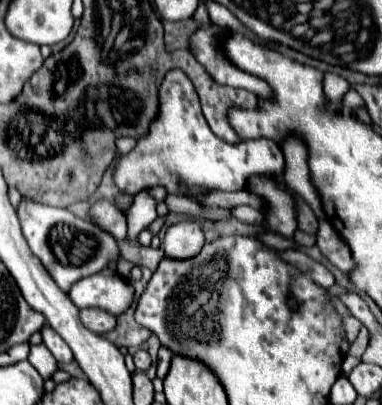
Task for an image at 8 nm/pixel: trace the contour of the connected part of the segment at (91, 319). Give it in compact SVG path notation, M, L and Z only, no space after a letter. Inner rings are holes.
M85 308L85 310L81 310L79 316L81 316L81 324L95 334L105 334L107 330L115 328L115 316L107 314L105 310Z

